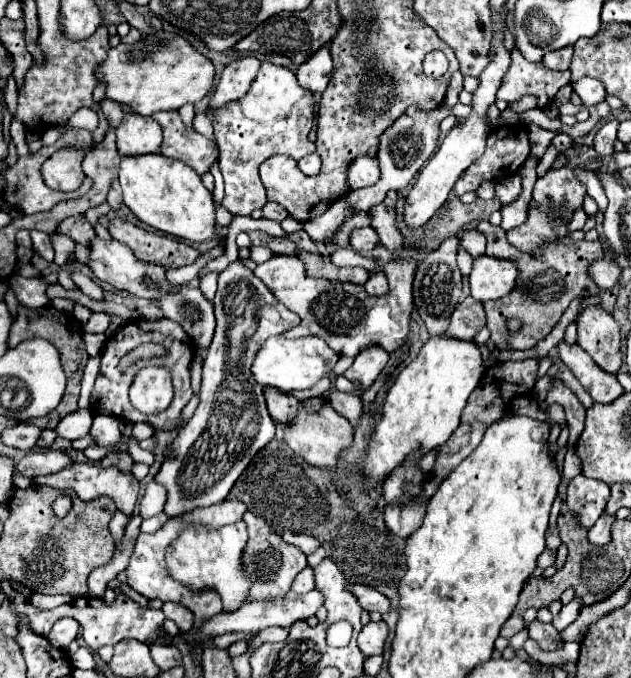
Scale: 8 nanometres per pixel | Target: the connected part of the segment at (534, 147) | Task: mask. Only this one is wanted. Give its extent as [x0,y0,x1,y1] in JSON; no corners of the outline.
[527,124,557,158]

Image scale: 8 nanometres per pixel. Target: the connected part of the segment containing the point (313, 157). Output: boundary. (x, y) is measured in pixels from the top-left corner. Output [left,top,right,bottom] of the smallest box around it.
[298,154,321,176]

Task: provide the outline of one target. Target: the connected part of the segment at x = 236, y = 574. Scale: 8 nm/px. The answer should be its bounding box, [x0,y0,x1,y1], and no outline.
[167,522,251,612]

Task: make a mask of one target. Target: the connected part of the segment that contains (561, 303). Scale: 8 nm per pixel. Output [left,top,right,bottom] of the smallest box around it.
[477,220,603,350]

